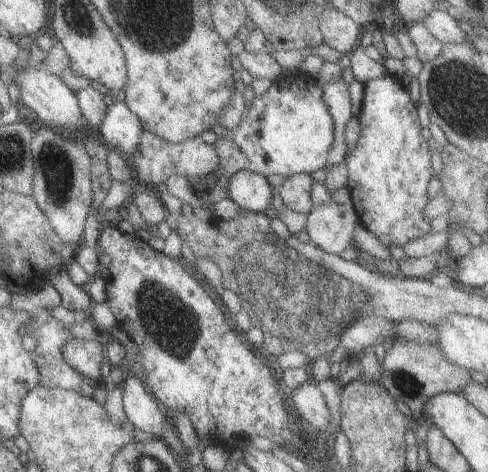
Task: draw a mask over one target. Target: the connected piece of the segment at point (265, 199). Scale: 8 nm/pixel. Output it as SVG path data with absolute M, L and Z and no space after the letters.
M239 171L229 179L227 197L239 205L241 211L263 213L273 197L273 185L267 177L251 171Z

